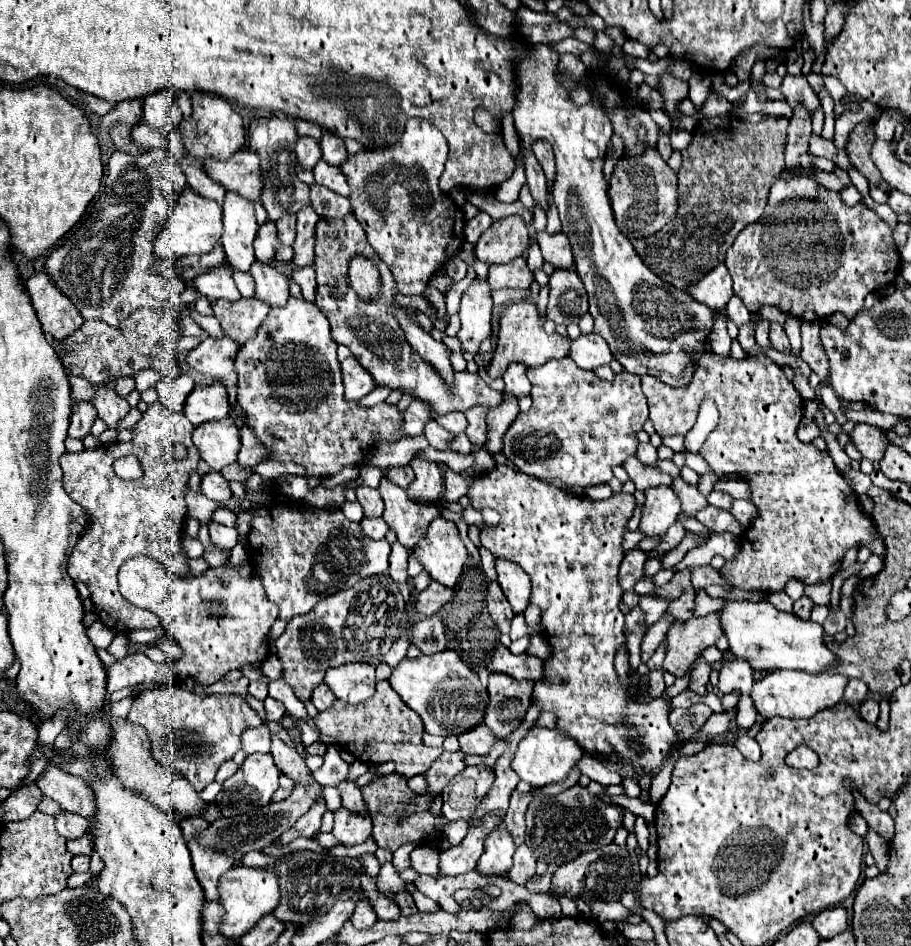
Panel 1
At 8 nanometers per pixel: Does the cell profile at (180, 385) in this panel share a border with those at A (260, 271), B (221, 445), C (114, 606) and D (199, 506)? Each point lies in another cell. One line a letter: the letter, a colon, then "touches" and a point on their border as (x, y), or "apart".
A: apart
B: apart
C: touches (168, 407)
D: apart

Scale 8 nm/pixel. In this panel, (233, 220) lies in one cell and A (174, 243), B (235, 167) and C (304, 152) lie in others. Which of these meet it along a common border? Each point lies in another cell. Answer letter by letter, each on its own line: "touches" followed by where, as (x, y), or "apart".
A: touches (222, 223)
B: touches (241, 195)
C: apart

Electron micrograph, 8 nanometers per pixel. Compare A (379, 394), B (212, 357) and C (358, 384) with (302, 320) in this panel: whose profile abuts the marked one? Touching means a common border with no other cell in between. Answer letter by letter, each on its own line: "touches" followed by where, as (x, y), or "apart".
A: touches (369, 406)
B: touches (236, 375)
C: touches (344, 386)

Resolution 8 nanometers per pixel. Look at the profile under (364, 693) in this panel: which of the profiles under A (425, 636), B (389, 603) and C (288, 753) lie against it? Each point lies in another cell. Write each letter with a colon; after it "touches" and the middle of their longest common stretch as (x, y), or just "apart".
A: apart
B: touches (347, 663)
C: apart

